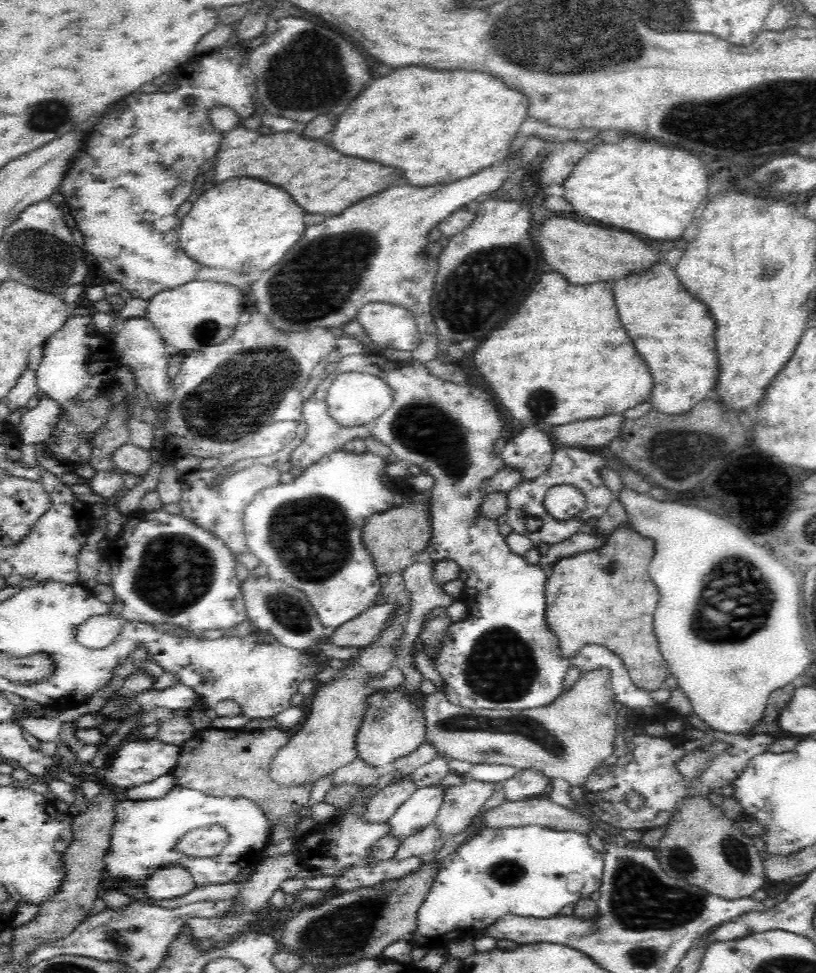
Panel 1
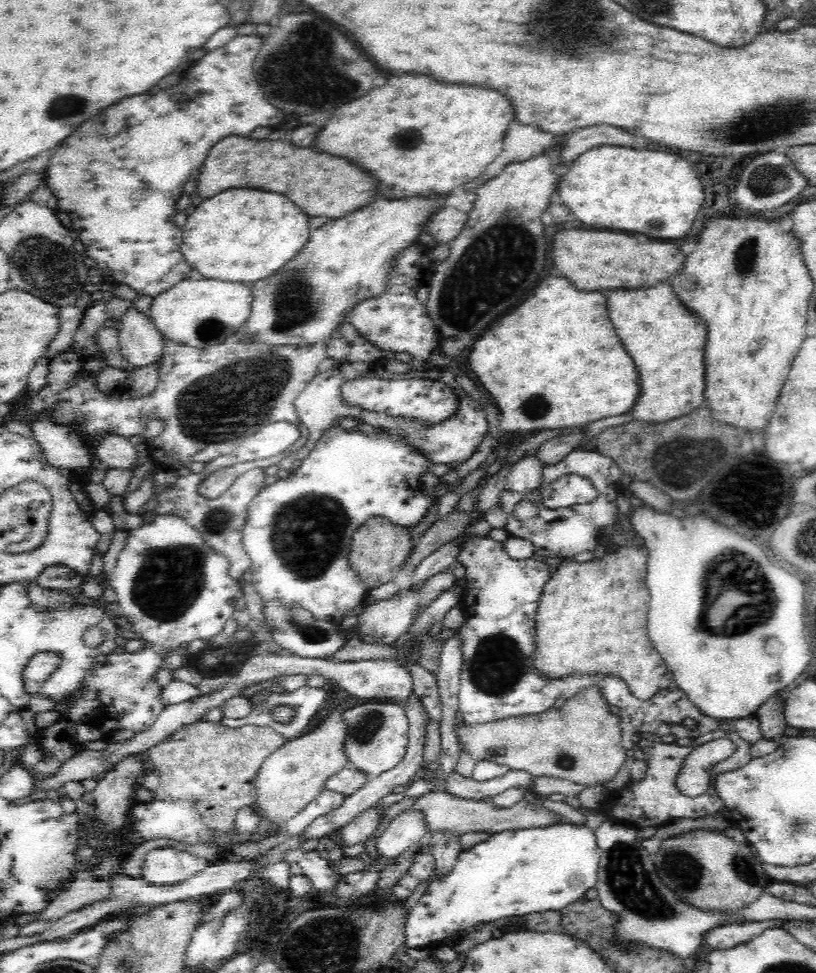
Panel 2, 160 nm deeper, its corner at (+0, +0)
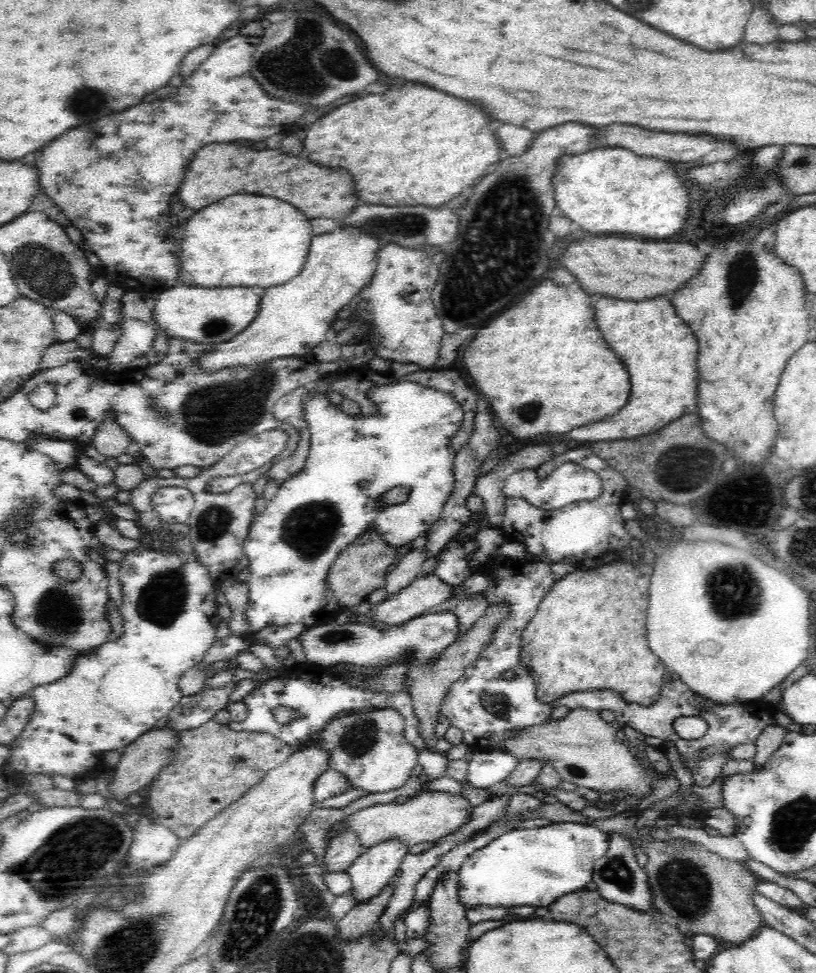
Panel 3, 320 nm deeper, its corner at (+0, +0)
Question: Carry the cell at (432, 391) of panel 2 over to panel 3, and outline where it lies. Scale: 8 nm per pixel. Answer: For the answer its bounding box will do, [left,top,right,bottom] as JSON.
[243,380,464,647]

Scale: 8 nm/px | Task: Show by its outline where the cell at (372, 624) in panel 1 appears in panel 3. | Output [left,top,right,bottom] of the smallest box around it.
[372,573,452,627]

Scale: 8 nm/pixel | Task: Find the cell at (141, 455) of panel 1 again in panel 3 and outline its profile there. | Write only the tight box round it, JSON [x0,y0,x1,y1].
[92,414,131,459]

